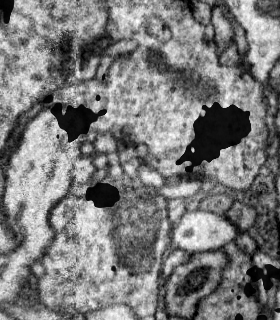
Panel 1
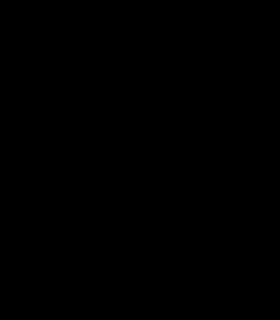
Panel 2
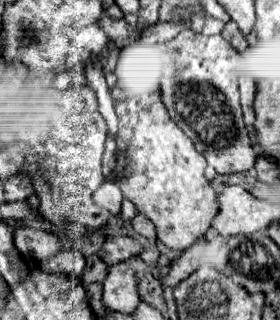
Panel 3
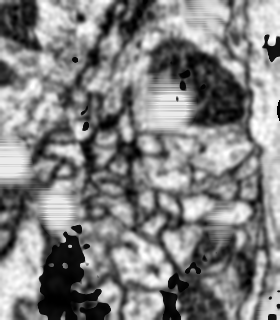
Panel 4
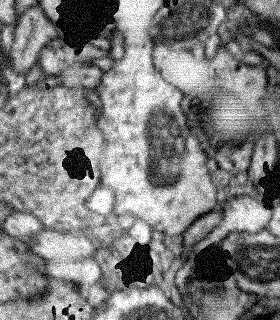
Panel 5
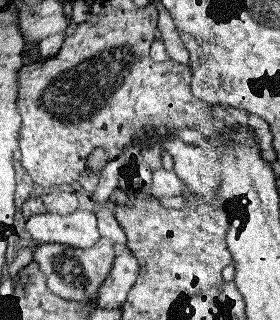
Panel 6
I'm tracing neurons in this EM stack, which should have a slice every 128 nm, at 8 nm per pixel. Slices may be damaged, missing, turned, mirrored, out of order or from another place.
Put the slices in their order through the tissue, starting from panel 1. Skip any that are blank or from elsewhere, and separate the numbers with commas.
1, 6, 4, 3, 5

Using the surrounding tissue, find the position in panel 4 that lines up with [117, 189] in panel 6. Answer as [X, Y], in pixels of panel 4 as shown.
[151, 178]

